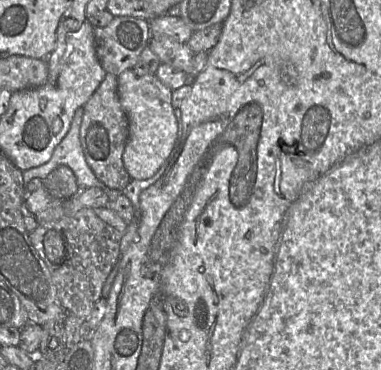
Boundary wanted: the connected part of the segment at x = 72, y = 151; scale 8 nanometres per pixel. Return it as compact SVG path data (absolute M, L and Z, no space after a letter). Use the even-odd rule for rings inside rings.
M79 107L75 110L68 132L55 147L51 158L43 165L22 171L23 182L25 183L25 195L27 195L26 184L30 180L33 178L45 180L48 174L60 165L65 165L72 170L80 189L90 187L102 189L106 193L109 203L115 201L115 199L122 193L119 190L107 187L99 181L87 164L80 143L82 118L83 107Z

